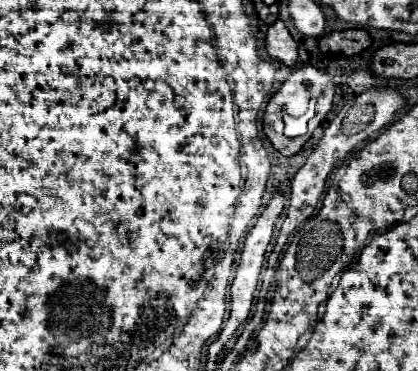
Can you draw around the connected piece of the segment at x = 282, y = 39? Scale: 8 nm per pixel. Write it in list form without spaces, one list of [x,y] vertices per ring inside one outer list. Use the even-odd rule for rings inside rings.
[[[280,19],[274,25],[270,25],[270,29],[266,33],[266,49],[268,49],[270,57],[280,59],[284,65],[292,67],[298,61],[298,43],[294,41],[294,37],[286,29],[284,21],[280,21]]]

